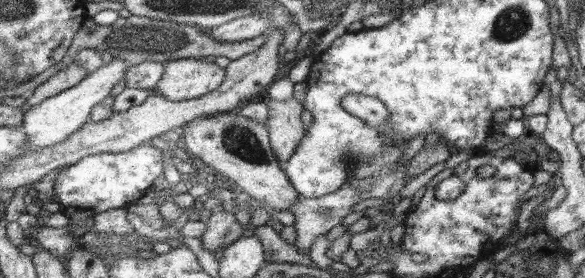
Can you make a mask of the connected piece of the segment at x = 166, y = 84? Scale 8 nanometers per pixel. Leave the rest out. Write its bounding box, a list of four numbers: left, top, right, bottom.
[154,58,226,101]

